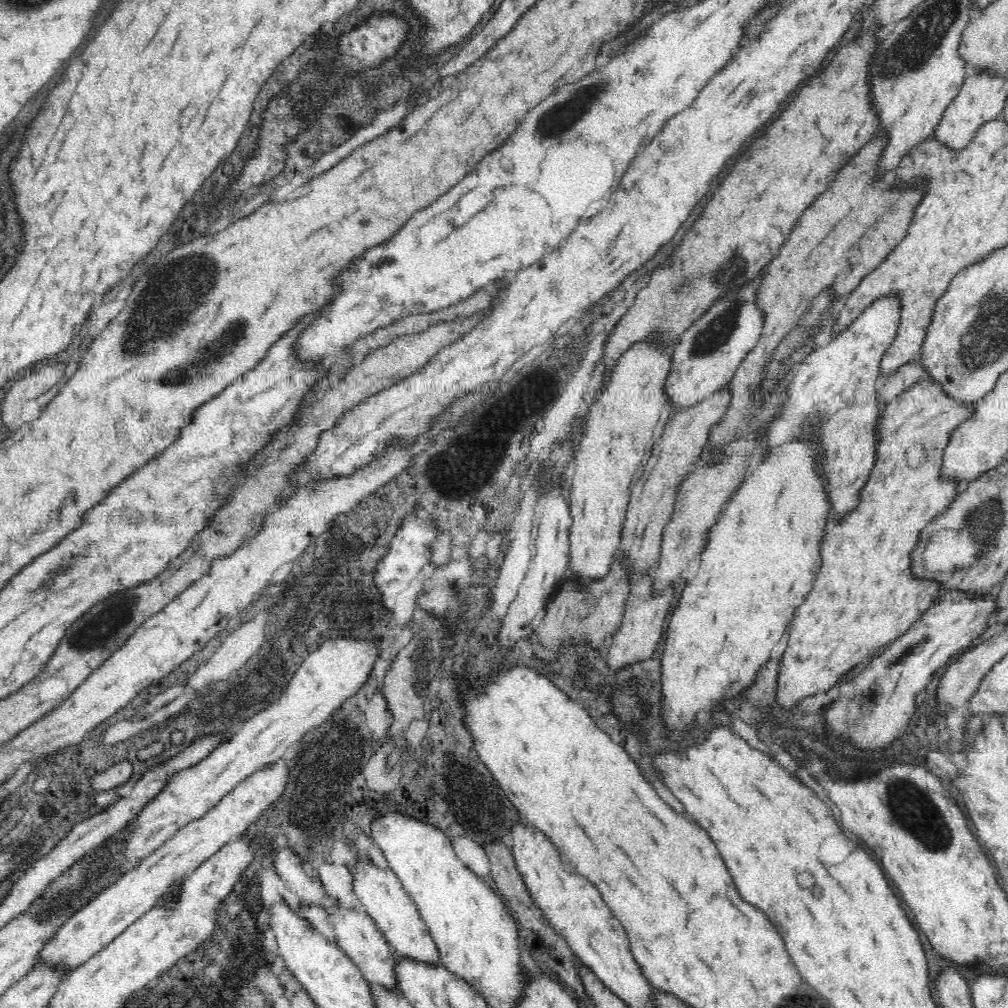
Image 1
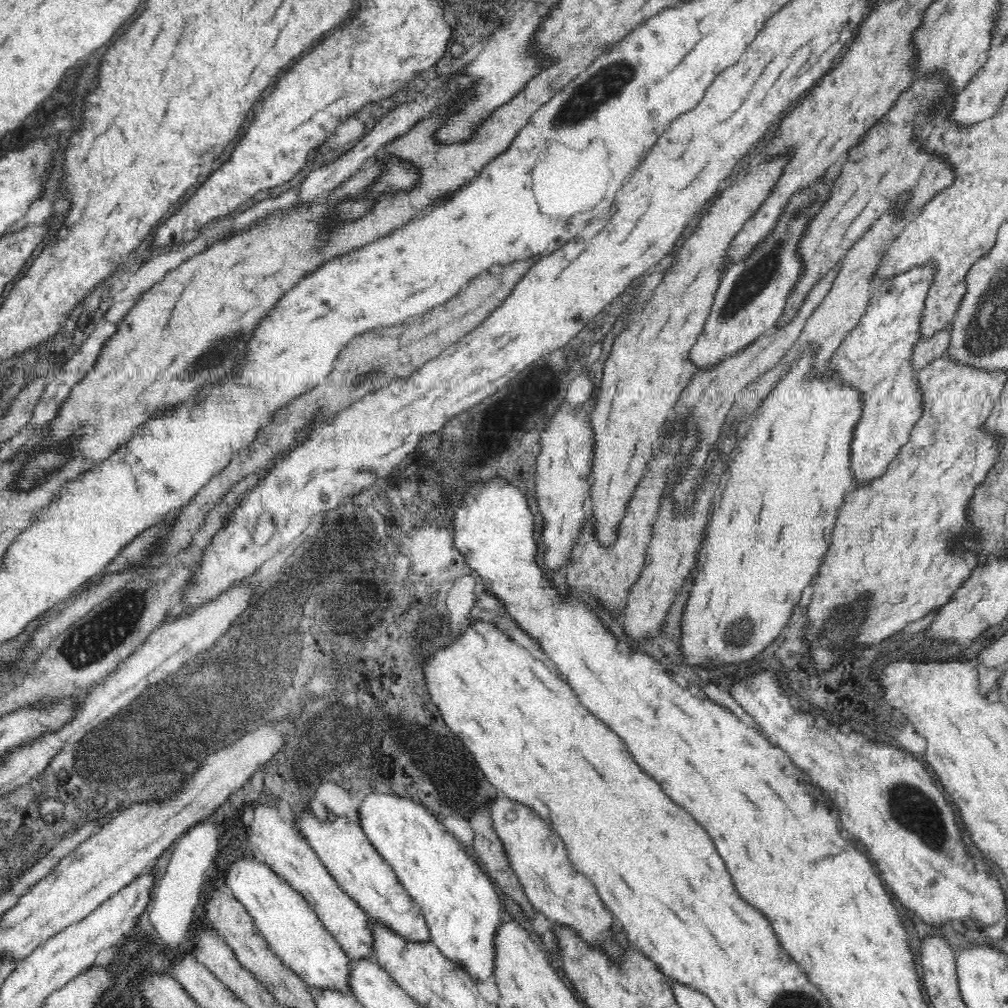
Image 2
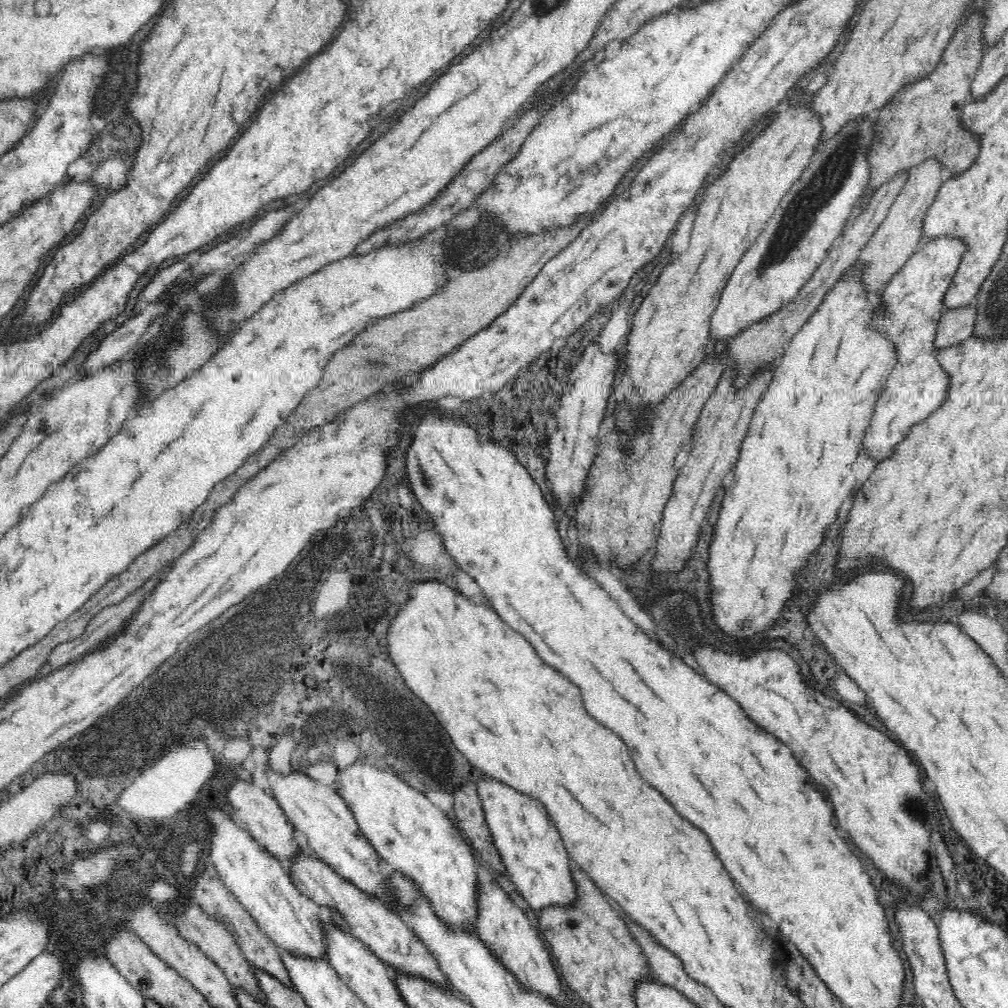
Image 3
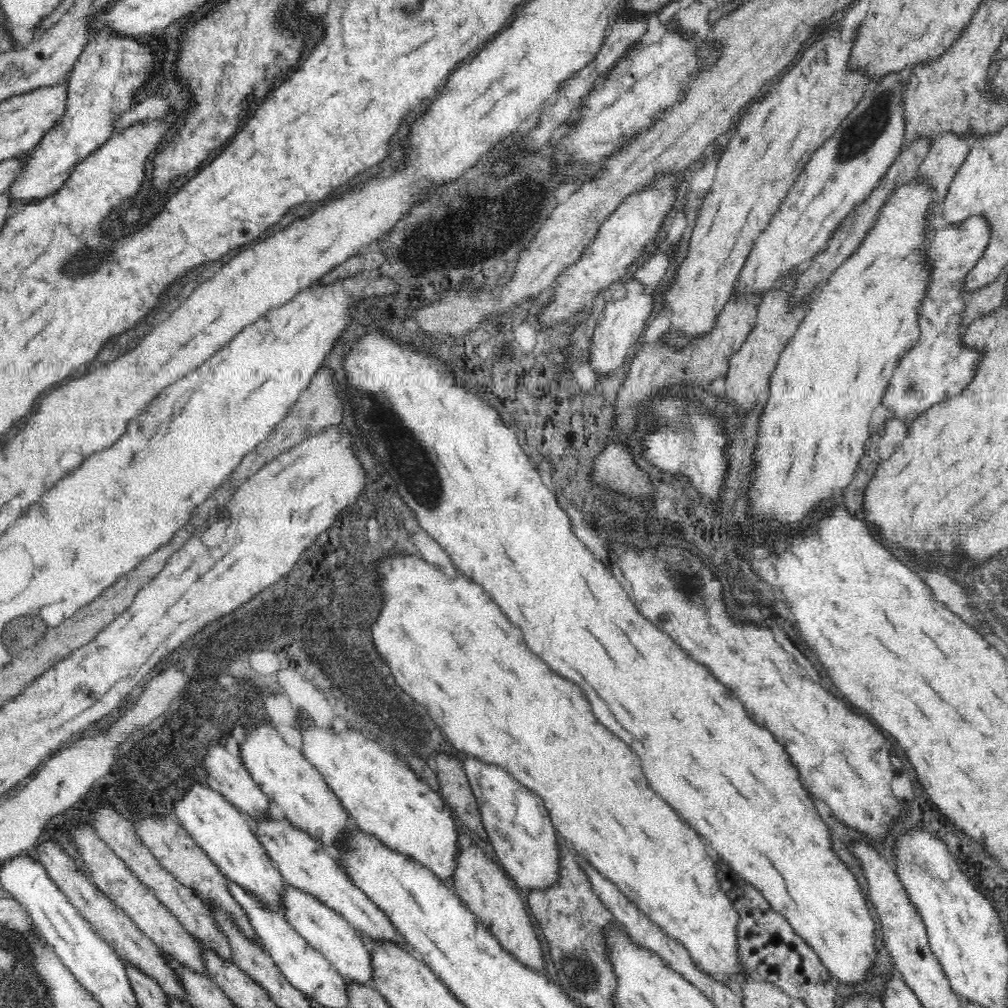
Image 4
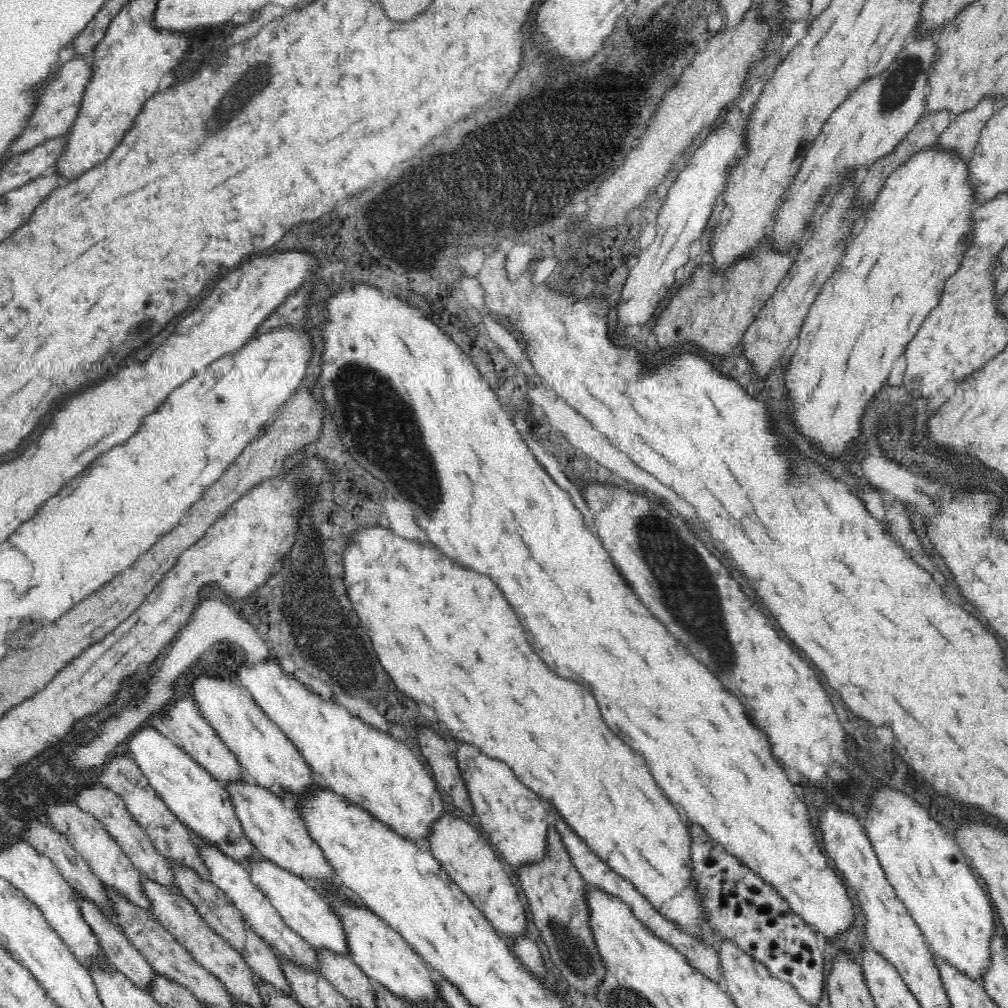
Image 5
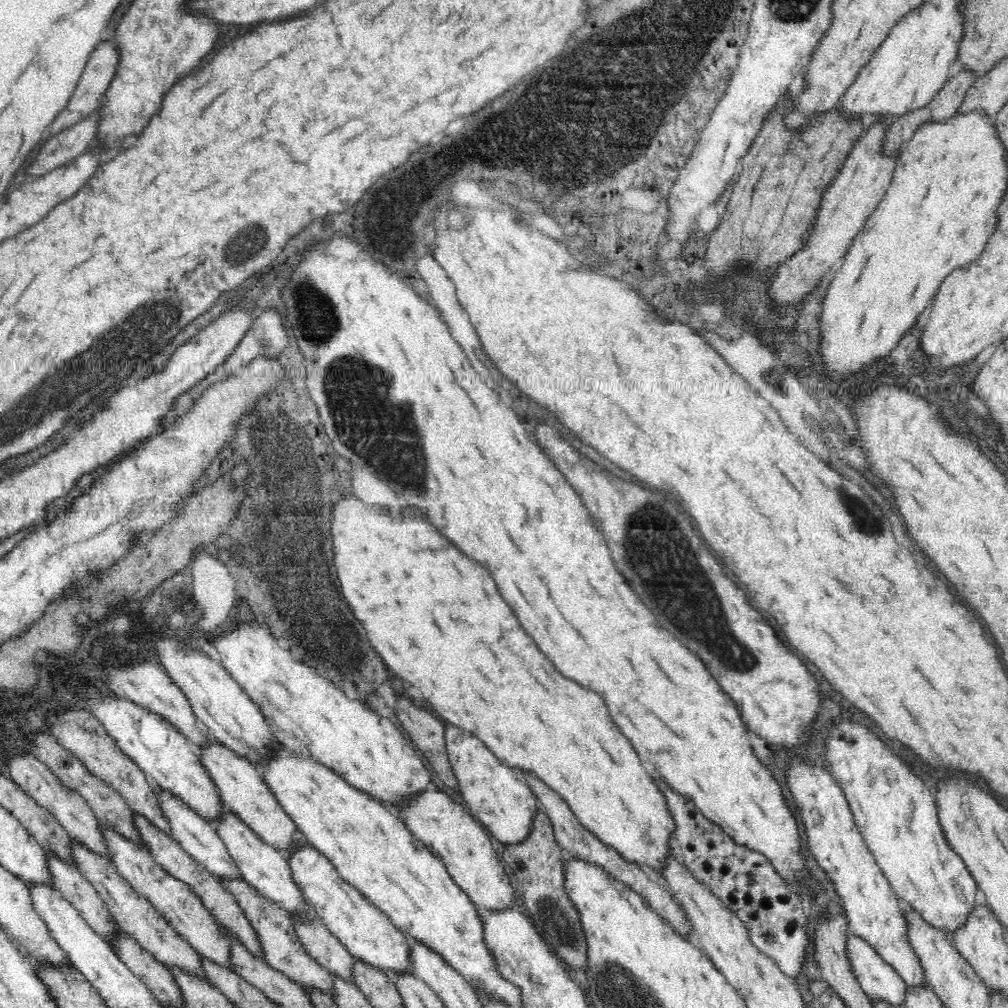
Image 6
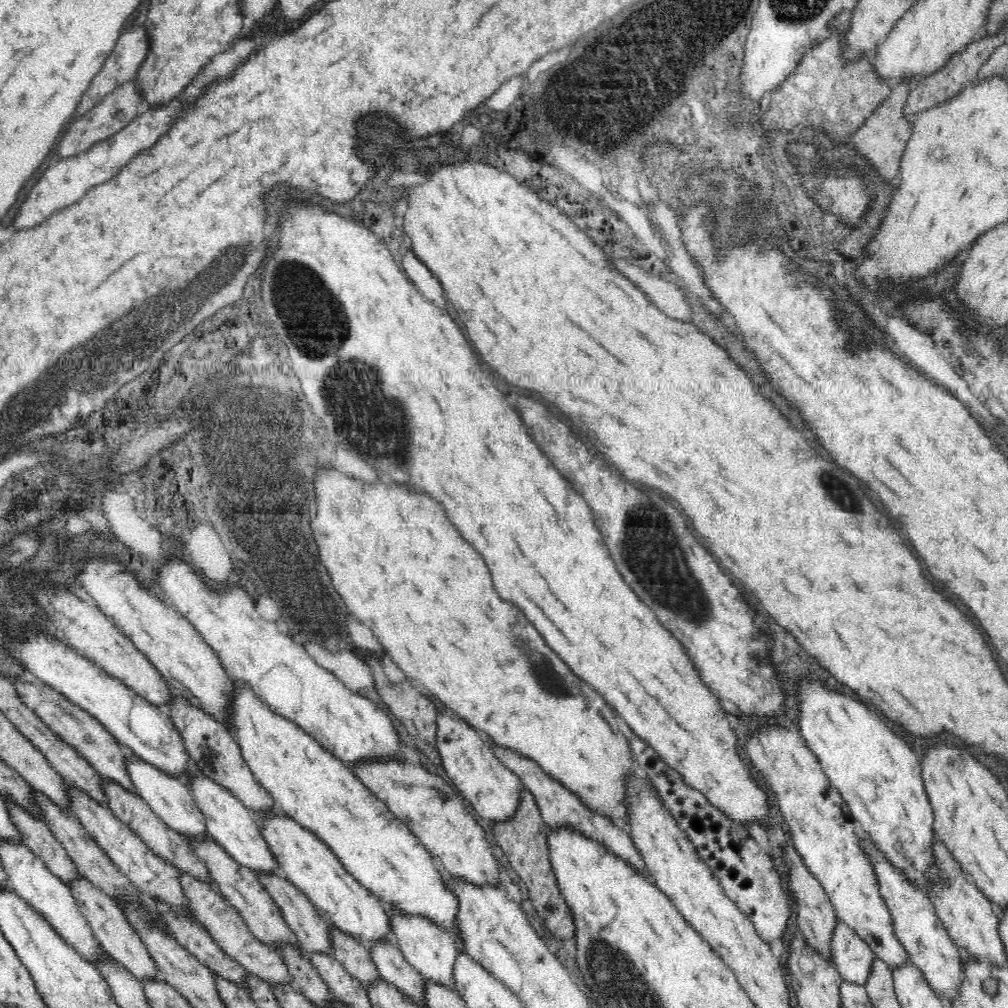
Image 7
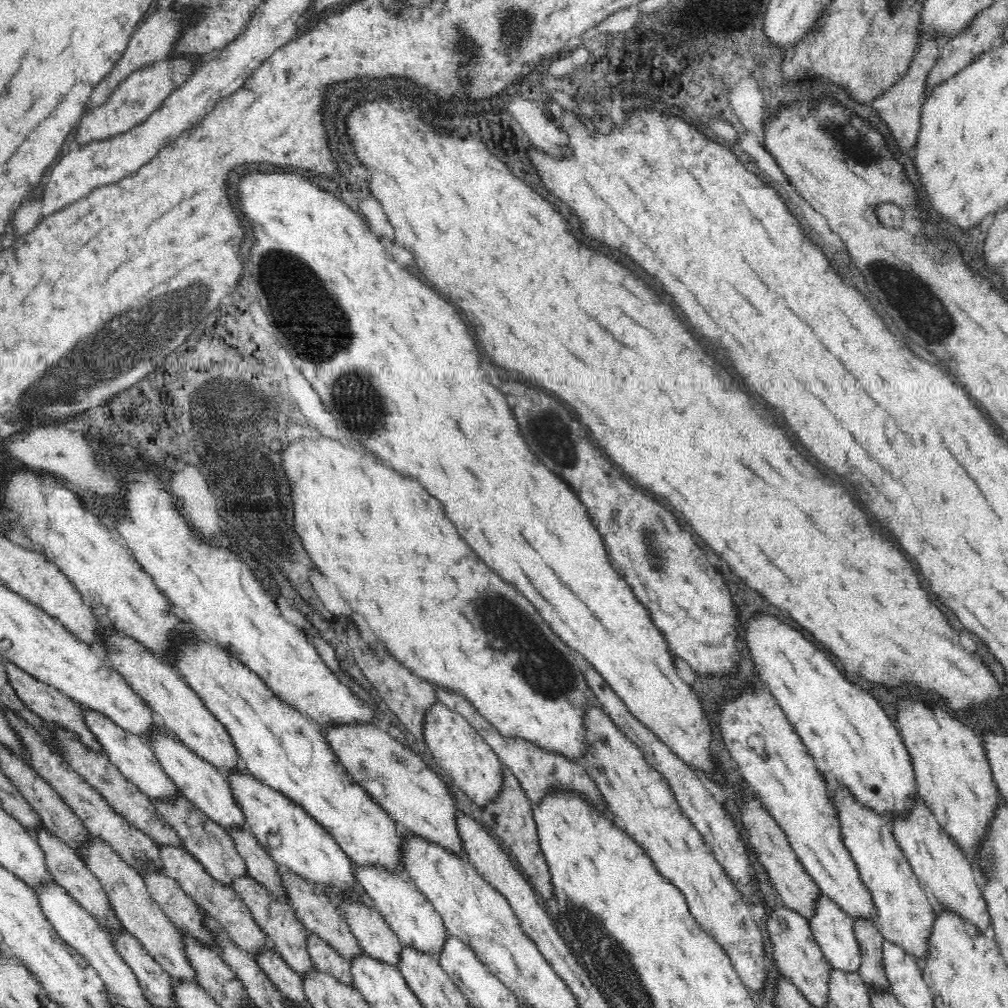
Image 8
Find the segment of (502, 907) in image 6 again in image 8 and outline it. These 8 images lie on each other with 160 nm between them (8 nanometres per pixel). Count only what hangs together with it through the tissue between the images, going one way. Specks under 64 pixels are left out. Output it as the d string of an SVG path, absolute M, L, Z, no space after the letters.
M376 722L322 726L320 732L331 744L331 749L346 772L390 818L404 830L466 858L455 819L458 814L456 803L448 793L443 777L433 772L419 755L380 729Z

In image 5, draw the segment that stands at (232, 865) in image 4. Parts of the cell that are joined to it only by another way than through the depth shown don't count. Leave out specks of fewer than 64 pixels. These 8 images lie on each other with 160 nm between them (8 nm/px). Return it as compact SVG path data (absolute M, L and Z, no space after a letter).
M150 725L134 732L124 751L140 767L142 774L166 803L170 812L175 814L195 836L199 836L209 846L217 848L232 862L246 868L248 862L254 862L255 857L260 855L254 843L244 833L244 827L236 814L226 786L196 764L189 753L180 750Z

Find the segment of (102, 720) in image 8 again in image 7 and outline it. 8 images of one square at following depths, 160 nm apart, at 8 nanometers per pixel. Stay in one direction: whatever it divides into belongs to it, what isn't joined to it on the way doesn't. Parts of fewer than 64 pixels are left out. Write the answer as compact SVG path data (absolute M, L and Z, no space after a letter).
M134 755L128 756L128 768L134 785L138 787L139 796L149 804L151 810L160 817L160 820L164 821L166 826L184 837L189 844L196 842L202 844L202 842L208 842L212 839L207 831L204 813L196 805L188 784L166 776L157 768L142 762Z

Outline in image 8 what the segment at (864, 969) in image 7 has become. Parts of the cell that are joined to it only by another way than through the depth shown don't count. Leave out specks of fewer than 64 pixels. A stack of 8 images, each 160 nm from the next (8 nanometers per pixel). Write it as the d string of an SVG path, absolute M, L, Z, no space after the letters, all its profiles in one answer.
M820 892L819 907L809 924L815 941L819 944L825 960L841 971L858 971L861 964L861 951L859 941L856 940L853 919L842 908L838 907L827 895Z

